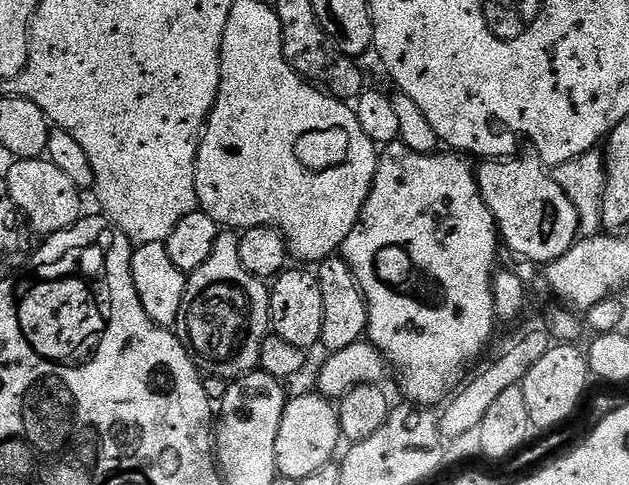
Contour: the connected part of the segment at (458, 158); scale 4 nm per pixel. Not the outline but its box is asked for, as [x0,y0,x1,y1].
[342,142,498,406]

